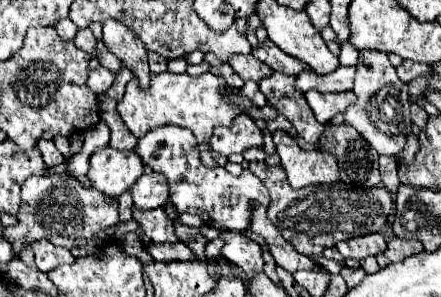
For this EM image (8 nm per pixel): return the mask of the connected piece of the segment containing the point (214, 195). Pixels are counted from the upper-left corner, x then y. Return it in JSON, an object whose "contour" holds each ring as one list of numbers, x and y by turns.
{"contour":[[160,126,156,130,150,130,142,138,138,138,134,152,154,172,164,174,170,188,170,202,180,212,200,216,204,224,216,230,224,230,224,228,246,230,250,222,252,198,268,206,268,190,260,182,260,178,254,176,250,170,244,170,240,176,232,176,222,166,206,168,200,160,200,148,196,144,196,138,192,138,190,130,176,128,176,126]]}

